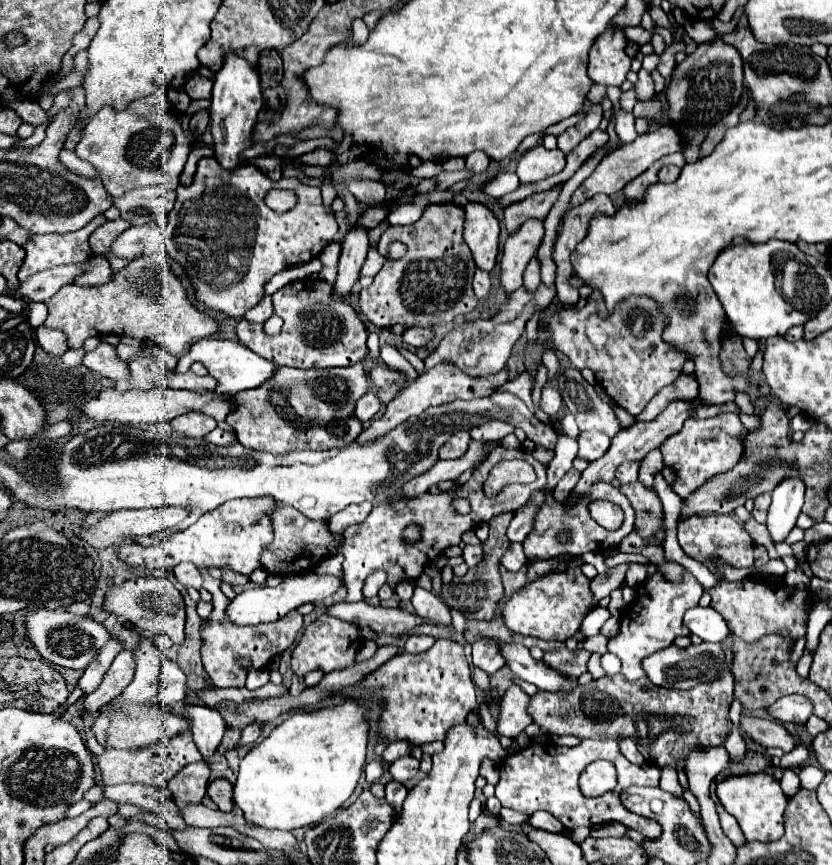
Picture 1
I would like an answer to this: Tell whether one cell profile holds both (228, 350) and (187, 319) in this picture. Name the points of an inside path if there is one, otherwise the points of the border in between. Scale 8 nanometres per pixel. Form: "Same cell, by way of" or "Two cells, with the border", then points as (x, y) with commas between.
Two cells, with the border (178, 358), (183, 356), (198, 341), (214, 337)

